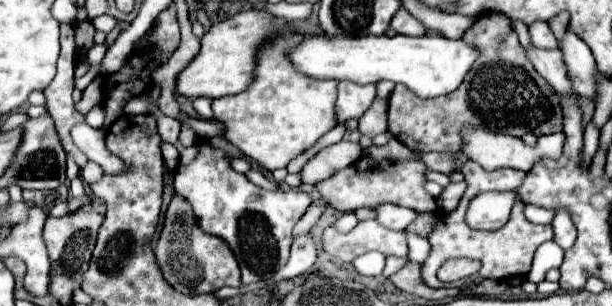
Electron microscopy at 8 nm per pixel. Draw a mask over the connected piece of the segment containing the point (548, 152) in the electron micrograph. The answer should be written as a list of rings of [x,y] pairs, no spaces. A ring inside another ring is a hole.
[[[474,126],[466,128],[464,130],[464,142],[466,142],[466,148],[464,152],[468,154],[470,160],[482,164],[484,170],[496,170],[496,168],[514,168],[528,172],[532,167],[544,158],[558,158],[560,152],[562,152],[562,142],[564,142],[564,134],[558,132],[558,134],[548,134],[548,136],[540,136],[538,138],[538,144],[534,148],[528,148],[524,146],[524,142],[520,138],[514,138],[514,136],[508,136],[508,134],[492,134],[488,130],[478,130]]]

